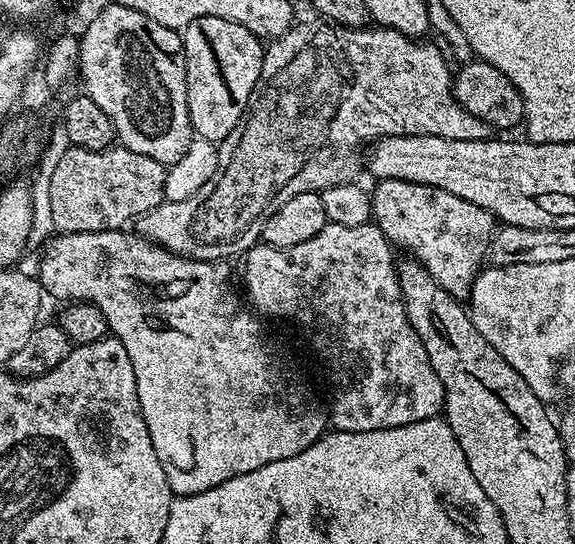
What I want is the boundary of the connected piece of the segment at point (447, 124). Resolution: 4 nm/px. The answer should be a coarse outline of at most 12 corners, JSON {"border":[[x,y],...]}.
{"border":[[293,23],[216,179],[134,224],[231,261],[383,136],[494,129],[434,45]]}

